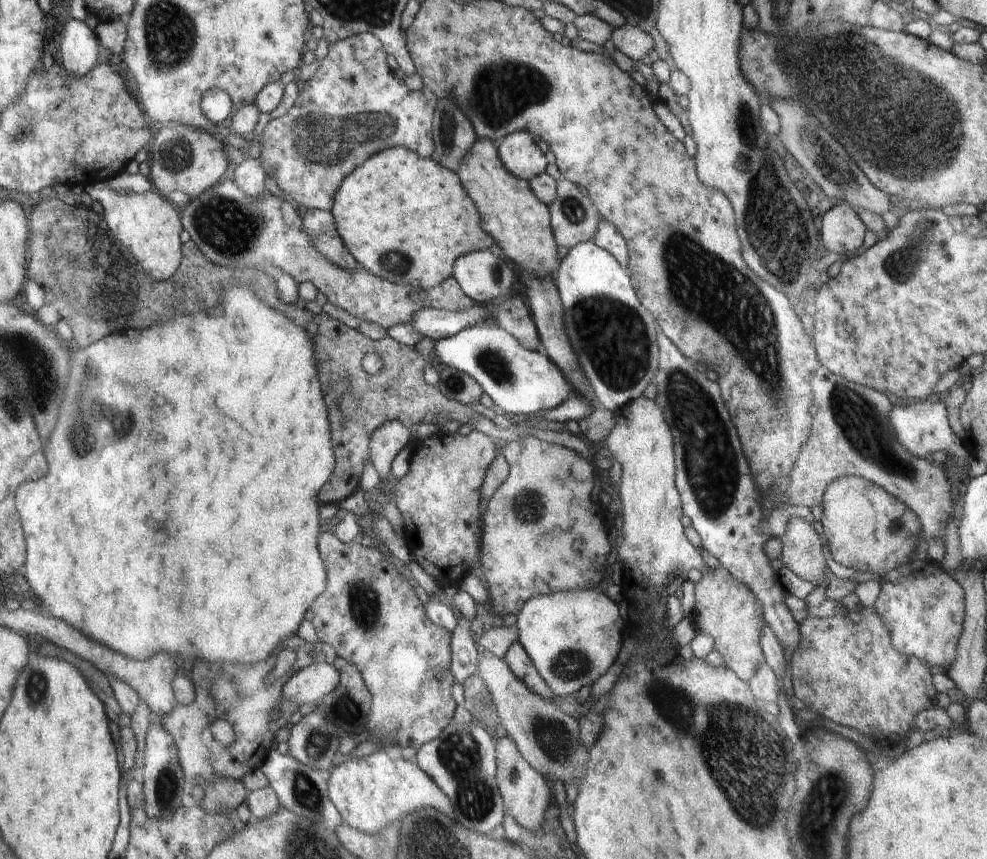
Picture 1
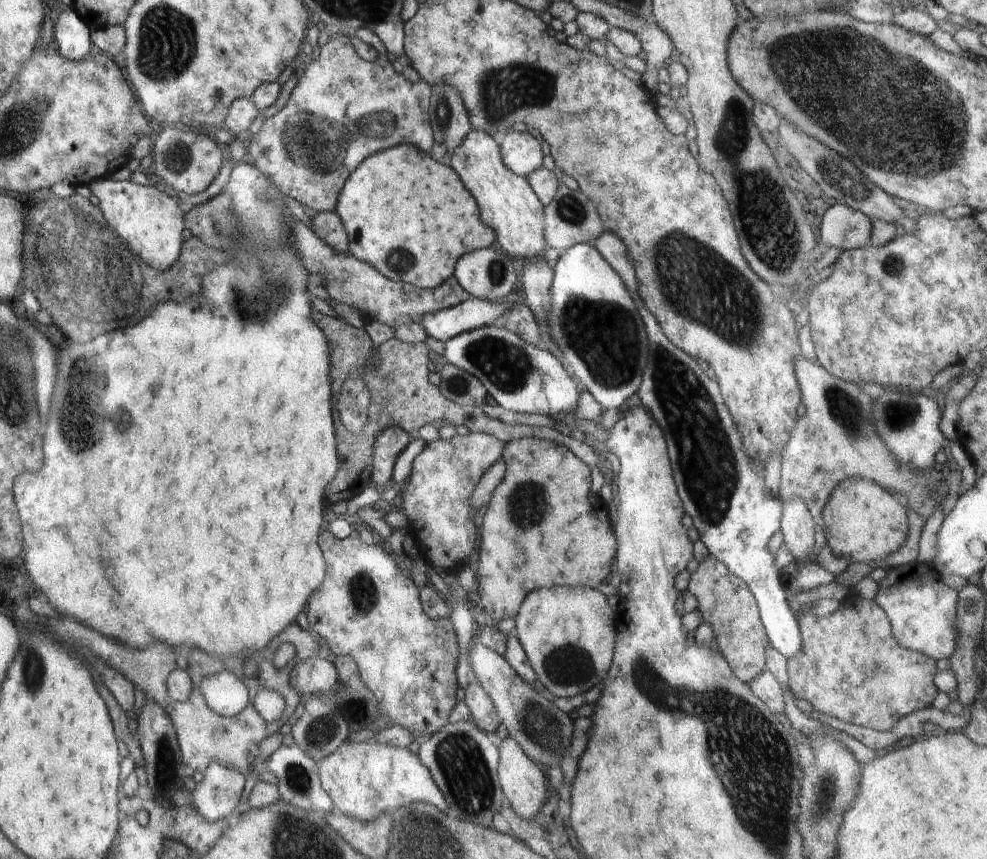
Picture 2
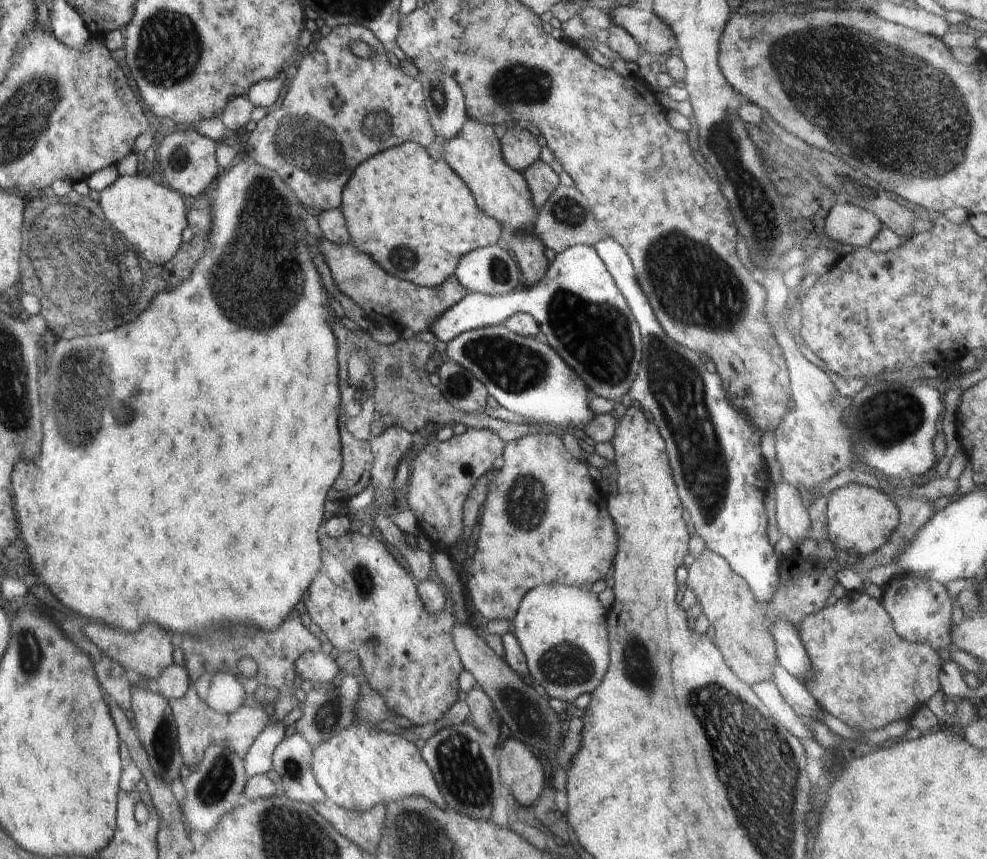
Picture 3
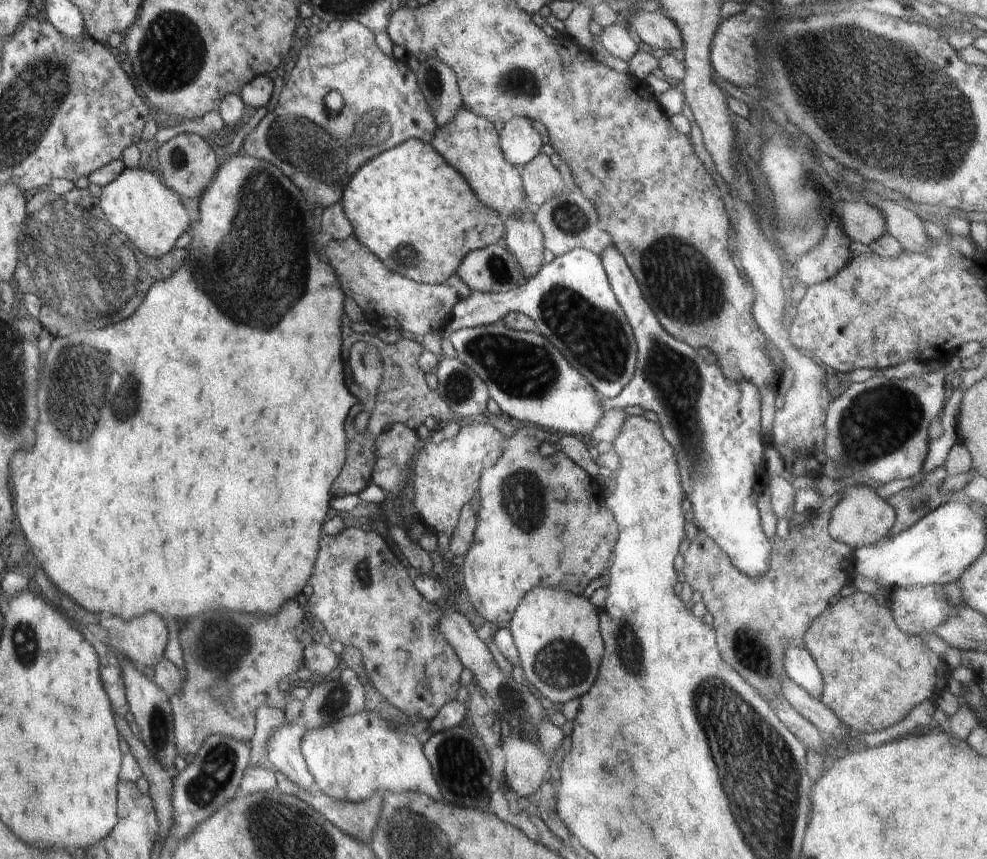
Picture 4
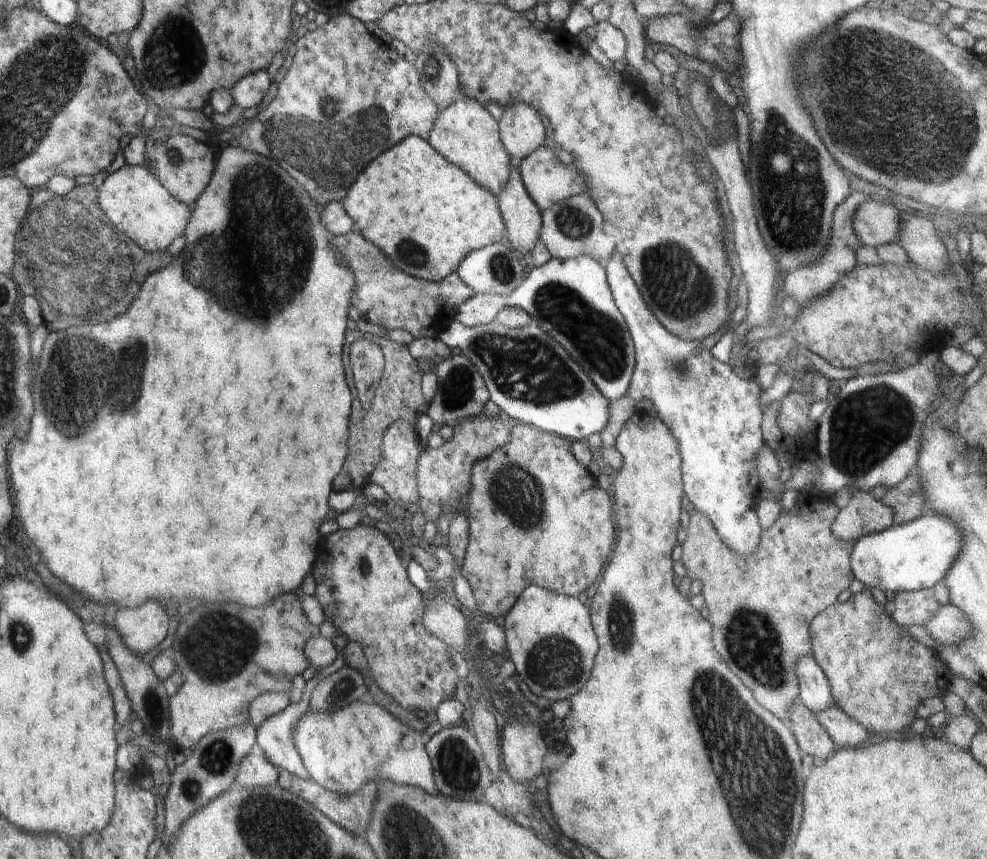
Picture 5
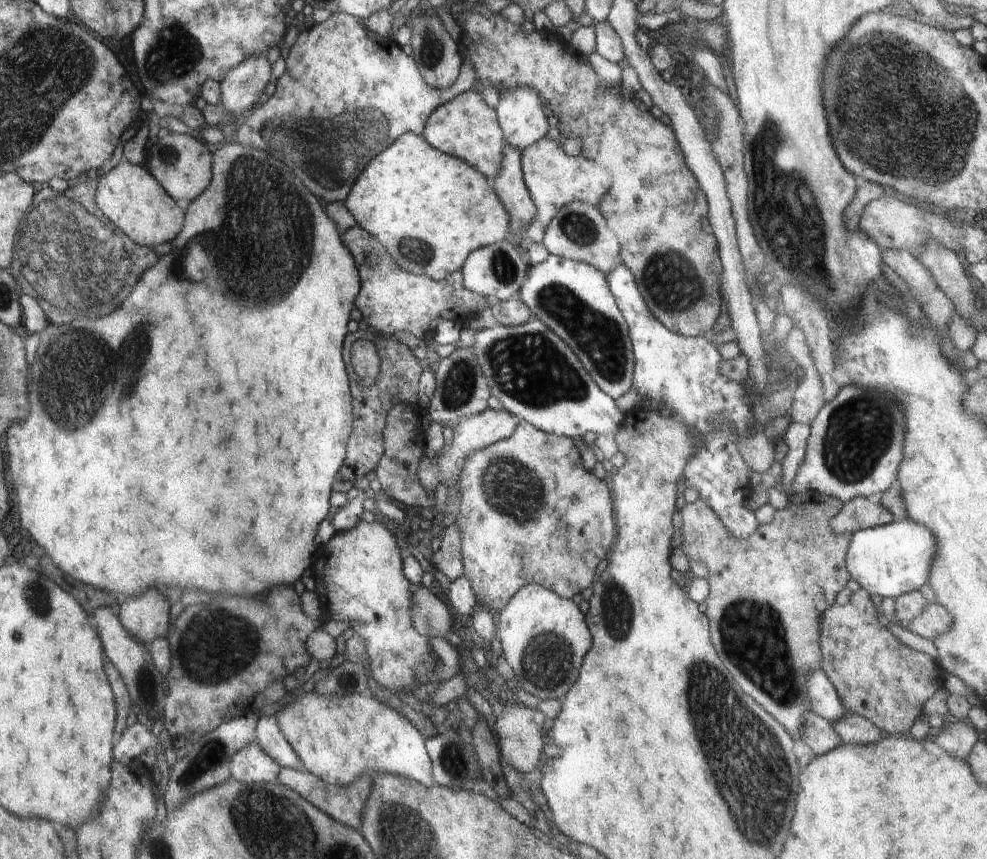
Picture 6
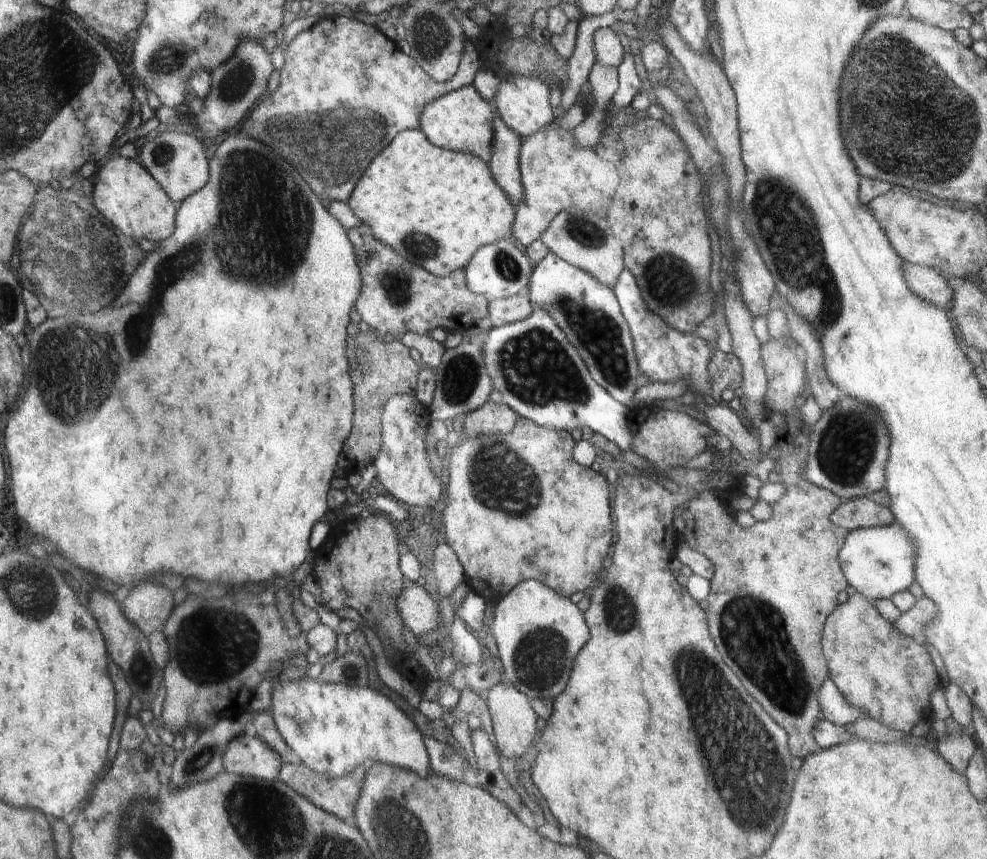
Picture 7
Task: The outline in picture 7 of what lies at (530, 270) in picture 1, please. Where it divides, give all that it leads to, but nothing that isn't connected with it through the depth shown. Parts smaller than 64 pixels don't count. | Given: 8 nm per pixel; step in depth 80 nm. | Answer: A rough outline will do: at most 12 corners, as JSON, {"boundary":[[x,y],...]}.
{"boundary":[[472,84],[429,102],[420,129],[487,164],[495,112]]}

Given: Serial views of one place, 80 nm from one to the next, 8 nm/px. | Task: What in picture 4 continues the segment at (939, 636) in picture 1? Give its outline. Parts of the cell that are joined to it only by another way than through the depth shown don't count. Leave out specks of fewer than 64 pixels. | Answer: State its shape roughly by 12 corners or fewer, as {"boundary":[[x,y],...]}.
{"boundary":[[940,586],[889,590],[906,634],[926,636],[948,620]]}

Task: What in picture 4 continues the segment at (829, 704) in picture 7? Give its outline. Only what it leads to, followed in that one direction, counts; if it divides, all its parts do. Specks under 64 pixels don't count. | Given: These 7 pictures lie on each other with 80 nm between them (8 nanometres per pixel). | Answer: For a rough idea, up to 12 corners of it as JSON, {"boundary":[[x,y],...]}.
{"boundary":[[788,646],[786,675],[820,701],[822,676],[806,648]]}

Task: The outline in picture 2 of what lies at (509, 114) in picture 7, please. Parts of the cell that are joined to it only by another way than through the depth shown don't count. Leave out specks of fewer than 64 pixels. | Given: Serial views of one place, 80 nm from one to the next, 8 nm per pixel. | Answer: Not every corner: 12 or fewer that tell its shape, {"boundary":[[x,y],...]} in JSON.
{"boundary":[[526,128],[500,146],[503,163],[527,177],[542,167],[541,141]]}

